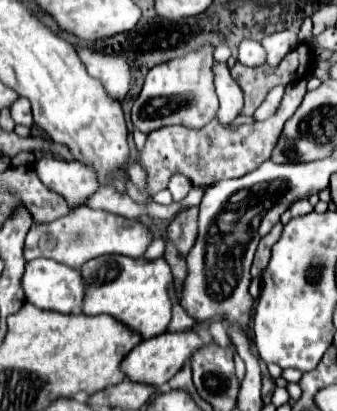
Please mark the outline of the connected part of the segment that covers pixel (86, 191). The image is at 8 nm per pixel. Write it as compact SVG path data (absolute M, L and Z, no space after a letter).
M42 156L32 164L40 182L66 198L70 206L82 206L90 194L98 190L98 176L88 164L64 162Z

